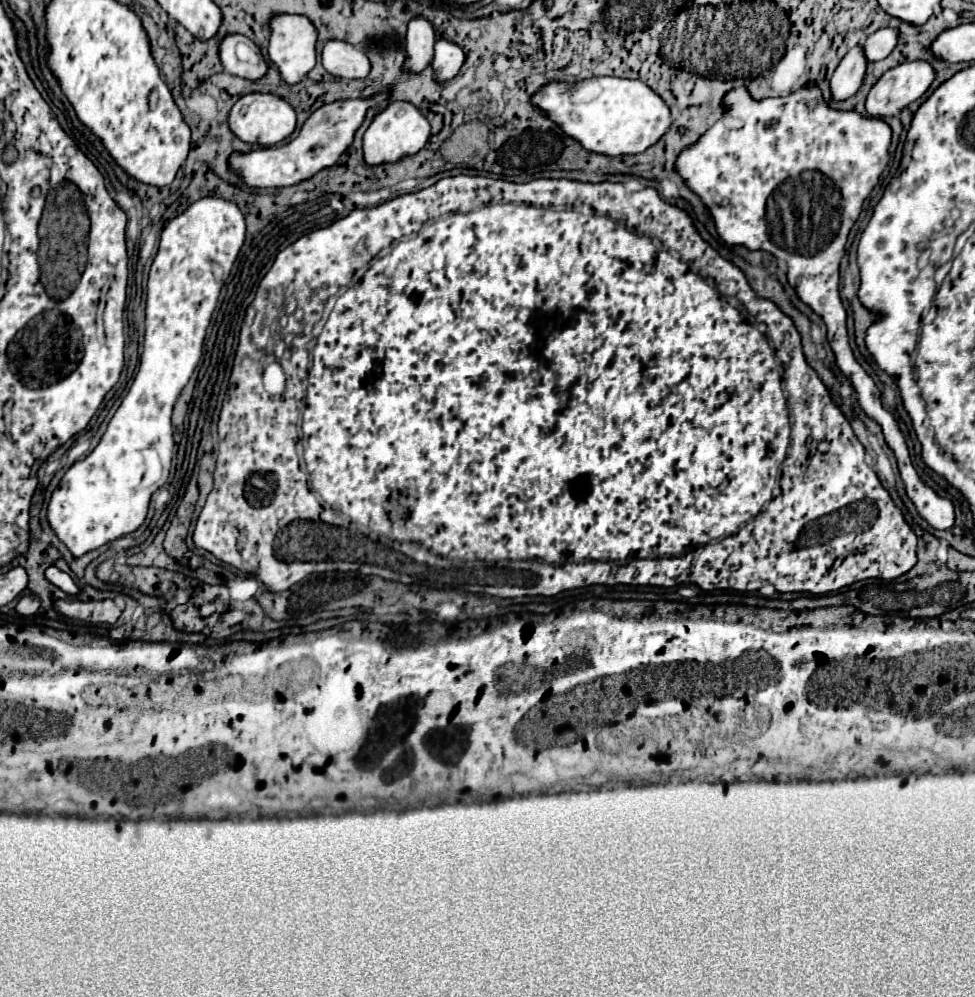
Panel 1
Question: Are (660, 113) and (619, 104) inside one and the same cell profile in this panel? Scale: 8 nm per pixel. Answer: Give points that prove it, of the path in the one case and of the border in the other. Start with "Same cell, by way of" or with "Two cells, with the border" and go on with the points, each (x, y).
Same cell, by way of (639, 112)

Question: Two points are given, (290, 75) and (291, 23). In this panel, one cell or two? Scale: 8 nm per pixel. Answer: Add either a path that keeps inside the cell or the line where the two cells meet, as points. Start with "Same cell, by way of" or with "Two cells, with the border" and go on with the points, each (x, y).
Same cell, by way of (291, 74)

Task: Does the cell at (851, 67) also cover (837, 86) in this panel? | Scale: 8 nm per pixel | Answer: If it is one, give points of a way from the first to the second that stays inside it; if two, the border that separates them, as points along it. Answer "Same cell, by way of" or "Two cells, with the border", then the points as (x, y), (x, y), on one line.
Same cell, by way of (840, 74)

